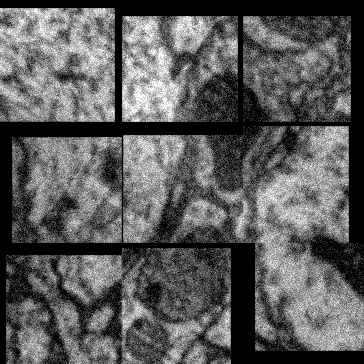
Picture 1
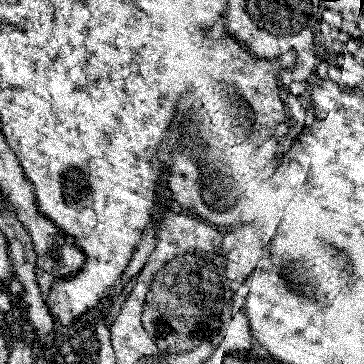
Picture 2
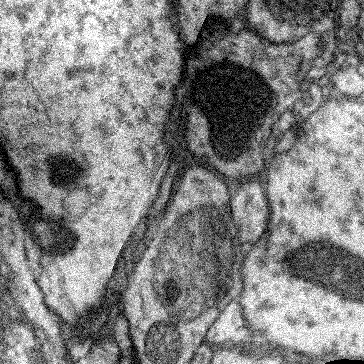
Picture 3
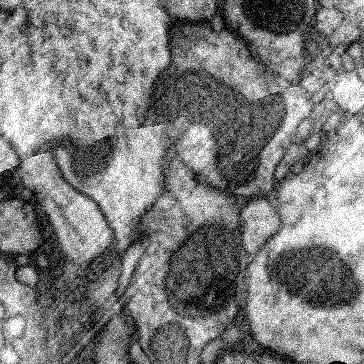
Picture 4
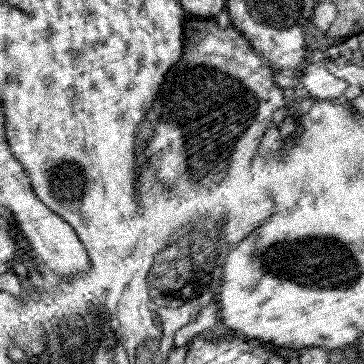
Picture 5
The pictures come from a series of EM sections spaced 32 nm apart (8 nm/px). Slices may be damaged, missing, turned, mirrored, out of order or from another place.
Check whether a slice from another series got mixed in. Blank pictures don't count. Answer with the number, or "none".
none

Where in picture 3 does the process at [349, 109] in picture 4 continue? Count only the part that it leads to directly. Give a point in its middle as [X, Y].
[352, 84]

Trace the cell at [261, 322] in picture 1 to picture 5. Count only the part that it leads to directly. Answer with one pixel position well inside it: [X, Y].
[207, 323]

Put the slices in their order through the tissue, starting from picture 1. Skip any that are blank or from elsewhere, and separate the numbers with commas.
1, 3, 2, 5, 4

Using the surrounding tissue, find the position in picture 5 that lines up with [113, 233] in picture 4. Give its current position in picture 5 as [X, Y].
[91, 261]

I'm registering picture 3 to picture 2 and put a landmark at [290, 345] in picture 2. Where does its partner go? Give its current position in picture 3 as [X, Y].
[293, 328]

